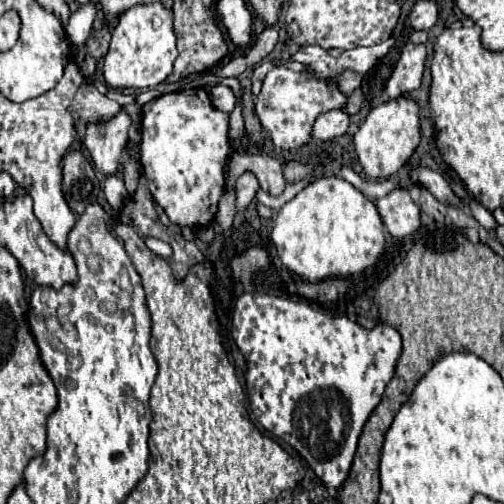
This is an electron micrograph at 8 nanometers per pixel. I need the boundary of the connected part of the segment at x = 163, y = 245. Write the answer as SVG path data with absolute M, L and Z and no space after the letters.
M148 237L144 241L147 247L156 255L162 258L166 258L172 255L172 248L168 243L152 237Z

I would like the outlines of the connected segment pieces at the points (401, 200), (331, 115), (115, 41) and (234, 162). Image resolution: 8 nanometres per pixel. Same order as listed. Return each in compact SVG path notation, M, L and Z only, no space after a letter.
M394 189L376 201L384 227L392 237L406 237L420 227L420 209L404 189Z
M336 109L336 111L328 111L324 115L320 115L314 123L314 137L322 139L322 141L330 141L336 137L346 135L350 127L350 115Z
M162 3L134 5L120 15L104 61L104 81L110 87L148 89L166 81L174 69L174 59L178 57L172 17L172 9Z
M232 155L228 161L226 183L236 183L236 179L250 171L256 175L262 191L270 195L282 195L286 179L282 175L282 163L270 155Z

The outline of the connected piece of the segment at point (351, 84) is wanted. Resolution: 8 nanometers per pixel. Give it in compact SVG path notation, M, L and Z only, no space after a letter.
M344 71L344 75L342 75L340 81L338 81L338 89L344 91L344 93L352 93L352 91L356 91L360 85L362 85L362 75L358 75L358 73L354 73L354 71Z

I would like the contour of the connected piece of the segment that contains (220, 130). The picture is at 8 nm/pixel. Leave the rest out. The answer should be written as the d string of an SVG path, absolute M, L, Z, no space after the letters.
M204 89L160 95L142 107L140 165L150 193L168 219L180 227L202 227L214 221L224 191L224 167L232 151L228 115L218 111Z

